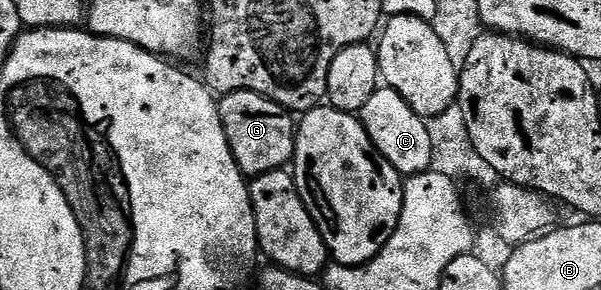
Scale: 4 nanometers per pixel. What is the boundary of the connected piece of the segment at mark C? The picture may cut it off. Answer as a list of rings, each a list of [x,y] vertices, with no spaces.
[[[380,86],[363,106],[360,119],[370,135],[375,152],[387,160],[404,178],[431,171],[432,138],[428,138],[428,123],[418,116],[396,90]]]

